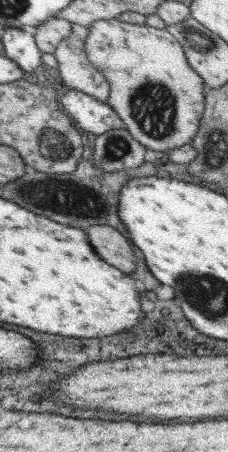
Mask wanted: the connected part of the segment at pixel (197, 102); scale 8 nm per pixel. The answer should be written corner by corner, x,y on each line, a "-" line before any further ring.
118,18
104,19
97,20
91,24
89,27
88,38
85,43
88,58
91,60
90,63
92,63
96,68
99,68
99,71
103,72
109,80
111,89
107,102
119,114
119,117
125,124
124,128
128,130
134,140
137,140
140,144
143,144
147,148
162,152
167,152
168,150
184,146
184,144
191,142
191,140
199,132
201,116
205,111
205,95
202,93
202,88
204,88
205,82
193,68
190,68
182,45
173,37
172,34
168,33
166,29
158,30
158,28
152,28
152,26
130,24
122,22

